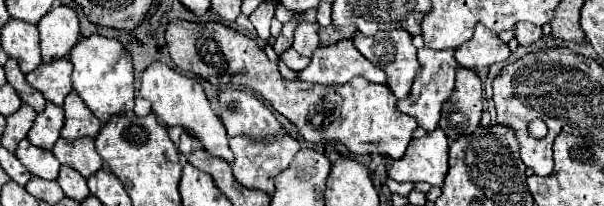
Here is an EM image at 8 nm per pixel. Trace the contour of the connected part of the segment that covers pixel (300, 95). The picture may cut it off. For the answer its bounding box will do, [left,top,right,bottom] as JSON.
[166,19,418,159]

